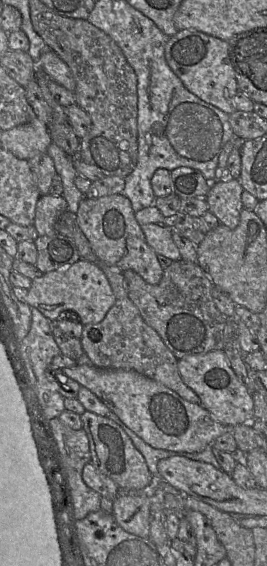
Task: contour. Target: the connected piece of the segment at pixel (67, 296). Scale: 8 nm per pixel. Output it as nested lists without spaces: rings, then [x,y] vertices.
[[[80,259],[65,269],[44,273],[32,280],[25,302],[38,309],[49,320],[59,320],[63,311],[73,311],[83,325],[101,322],[115,304],[110,282],[103,270],[96,264]]]

